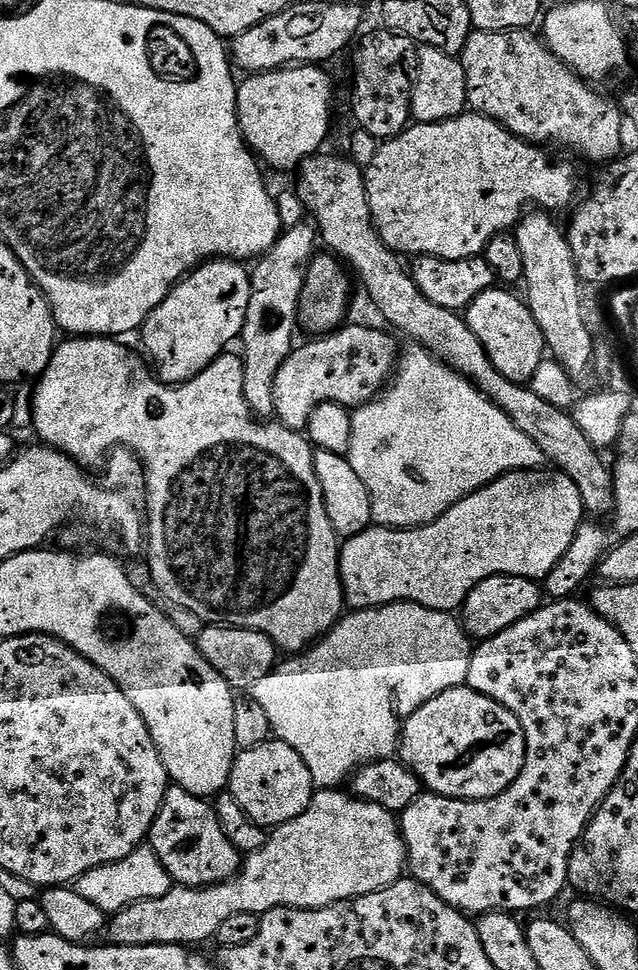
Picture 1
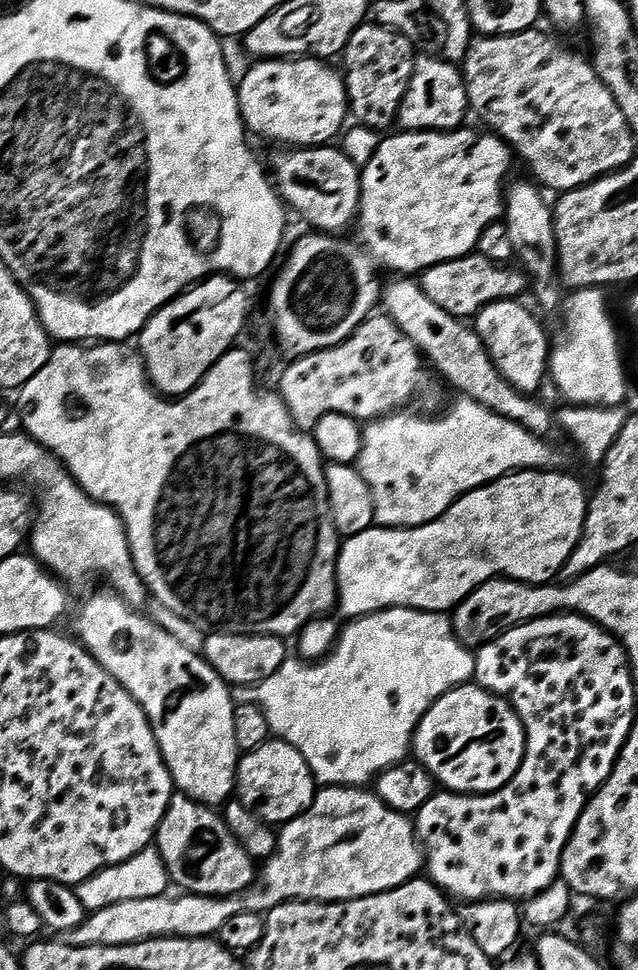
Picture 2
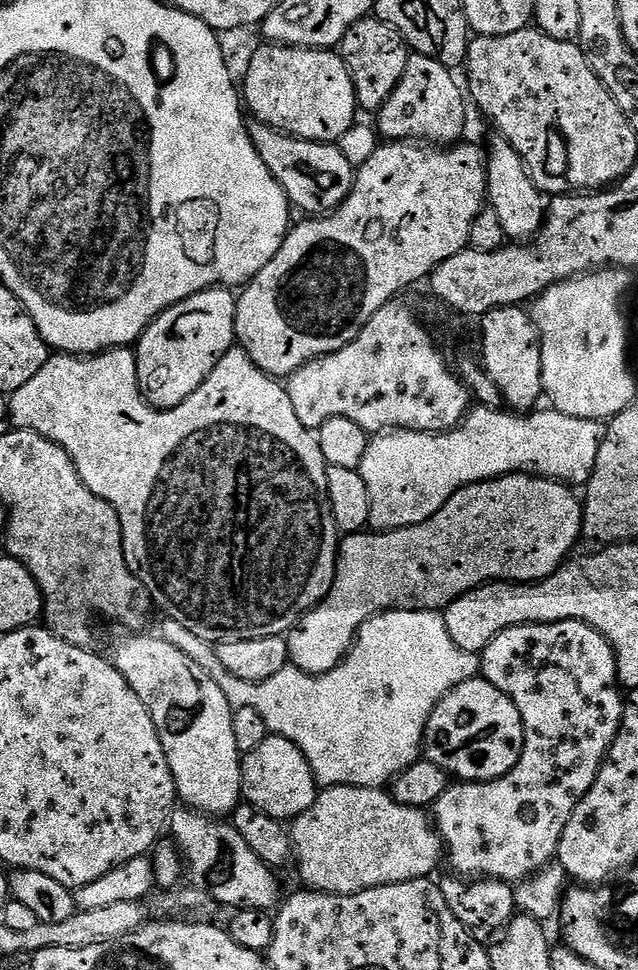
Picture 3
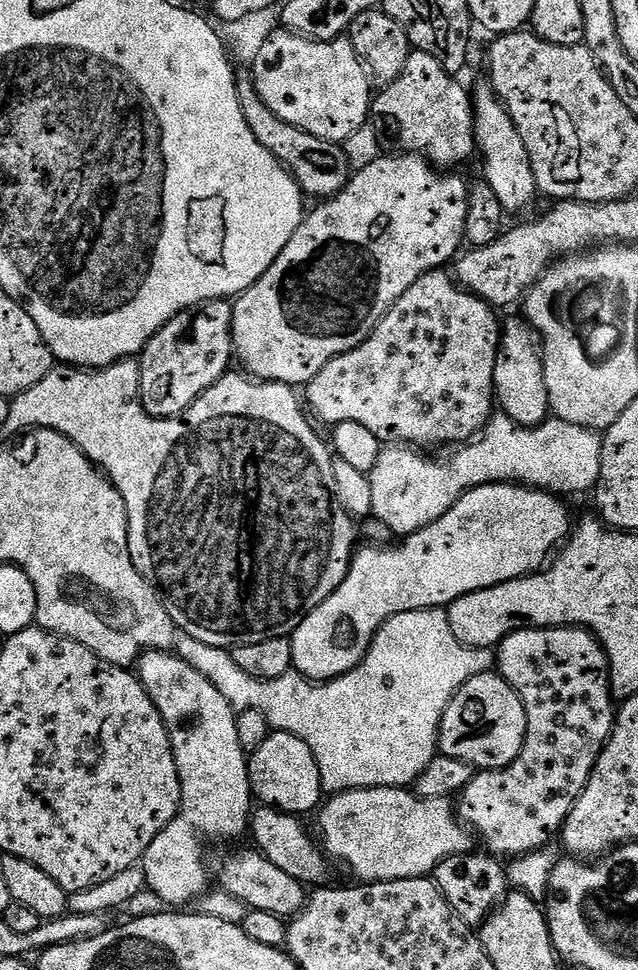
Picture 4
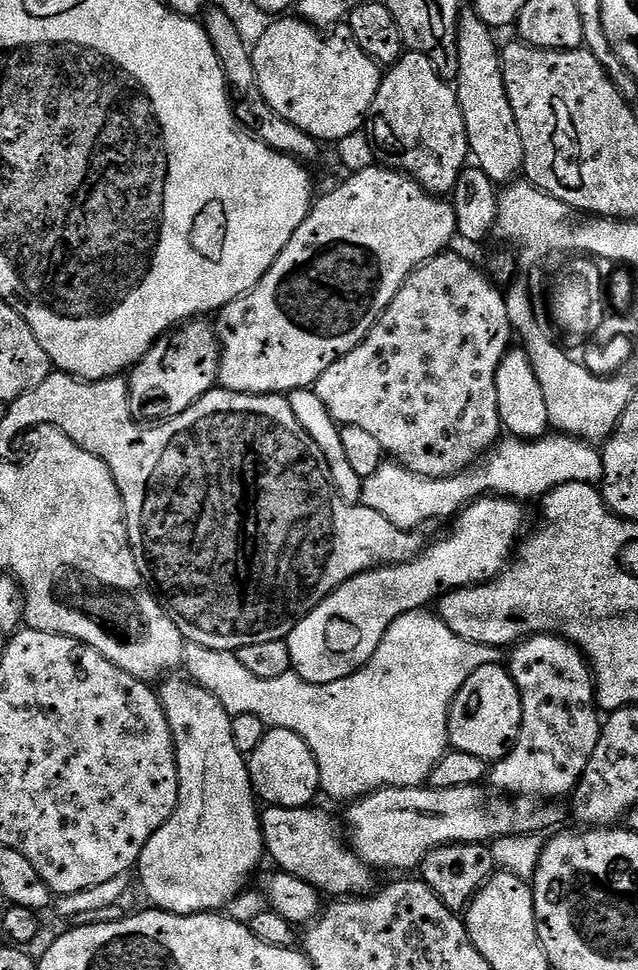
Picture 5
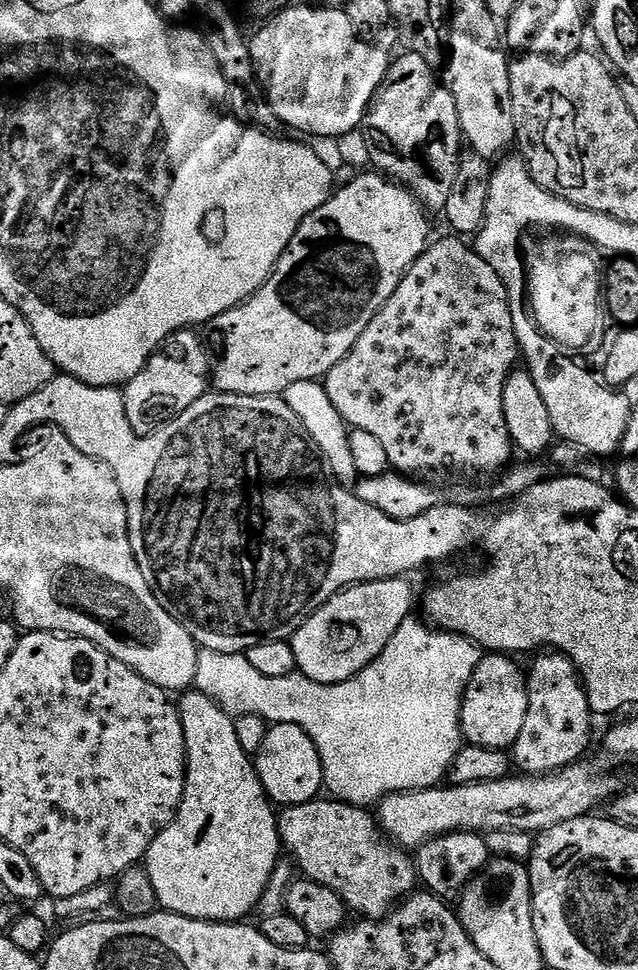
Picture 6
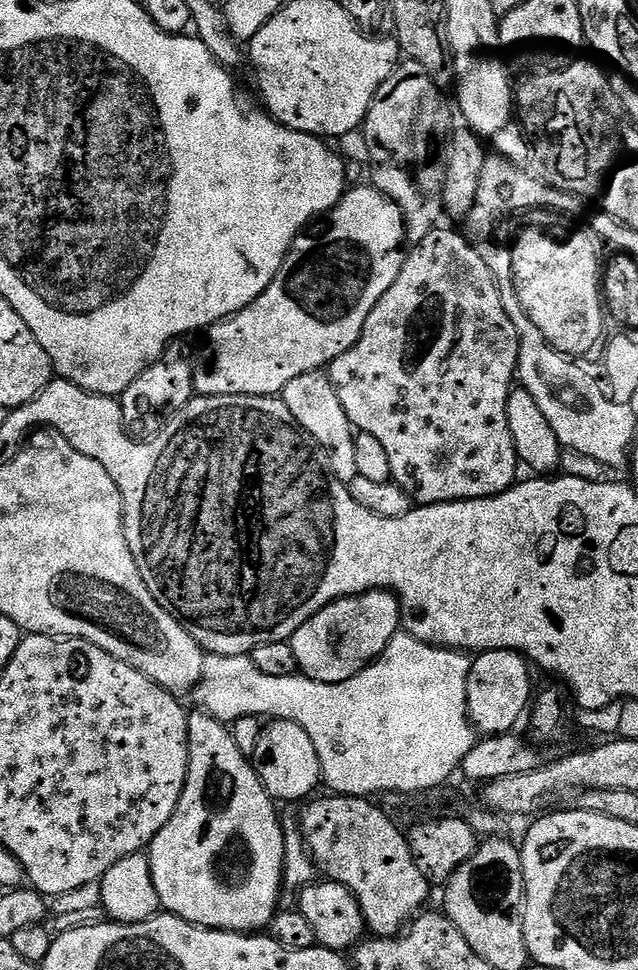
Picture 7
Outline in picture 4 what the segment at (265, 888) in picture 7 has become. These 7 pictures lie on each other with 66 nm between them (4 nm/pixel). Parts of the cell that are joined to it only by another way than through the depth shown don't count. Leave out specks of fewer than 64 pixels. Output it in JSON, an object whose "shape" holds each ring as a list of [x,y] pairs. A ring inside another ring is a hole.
{"shape":[[[171,651],[163,652],[145,652],[138,661],[138,675],[142,686],[146,690],[146,694],[150,694],[150,698],[154,702],[154,706],[158,710],[158,714],[162,714],[162,722],[168,731],[168,737],[172,743],[172,753],[174,754],[174,762],[178,770],[178,778],[180,779],[180,810],[176,817],[170,821],[162,830],[162,834],[158,834],[158,838],[154,838],[154,842],[150,842],[150,846],[144,851],[142,867],[144,870],[144,883],[160,900],[165,900],[168,906],[188,906],[191,900],[196,900],[208,888],[208,868],[204,865],[204,860],[200,855],[203,854],[204,840],[236,840],[240,835],[247,833],[250,828],[250,817],[254,811],[254,797],[252,787],[250,786],[250,778],[248,777],[248,756],[242,750],[242,746],[238,746],[238,726],[236,725],[236,709],[230,706],[230,702],[226,702],[226,698],[222,698],[222,694],[218,694],[218,690],[214,690],[214,685],[206,678],[202,678],[202,674],[198,674],[198,670],[194,670],[194,666],[187,664],[180,655],[173,654]]]}

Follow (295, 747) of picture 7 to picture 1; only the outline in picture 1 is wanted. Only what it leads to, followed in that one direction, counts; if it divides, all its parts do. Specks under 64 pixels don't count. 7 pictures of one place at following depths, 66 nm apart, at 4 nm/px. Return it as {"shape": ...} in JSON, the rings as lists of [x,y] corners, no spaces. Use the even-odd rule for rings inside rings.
{"shape":[[[273,738],[262,746],[254,746],[254,750],[237,751],[227,791],[255,824],[271,830],[298,818],[312,805],[314,785],[302,754],[294,746]]]}

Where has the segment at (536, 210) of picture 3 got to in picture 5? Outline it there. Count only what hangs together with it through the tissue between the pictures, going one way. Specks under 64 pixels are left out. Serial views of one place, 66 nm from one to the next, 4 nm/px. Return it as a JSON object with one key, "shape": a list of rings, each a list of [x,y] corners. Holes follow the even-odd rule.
{"shape":[[[471,10],[461,11],[458,38],[458,74],[454,81],[456,96],[460,99],[462,118],[466,122],[468,151],[471,159],[498,186],[515,181],[524,170],[522,134],[514,122],[514,110],[506,94],[504,71],[500,65],[501,45],[496,45],[493,29]]]}

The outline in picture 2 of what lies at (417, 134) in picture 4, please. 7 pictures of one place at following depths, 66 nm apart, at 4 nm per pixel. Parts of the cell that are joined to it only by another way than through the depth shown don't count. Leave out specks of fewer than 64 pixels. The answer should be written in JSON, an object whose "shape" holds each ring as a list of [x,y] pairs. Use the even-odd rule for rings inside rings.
{"shape":[[[417,55],[416,73],[400,103],[399,127],[405,132],[450,132],[465,123],[464,115],[469,112],[463,71],[455,63],[436,56]]]}

